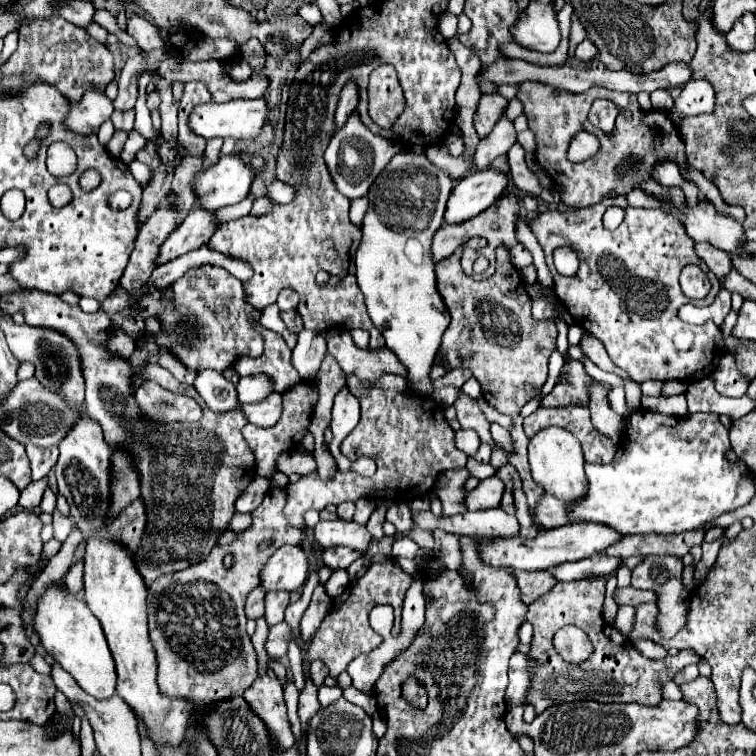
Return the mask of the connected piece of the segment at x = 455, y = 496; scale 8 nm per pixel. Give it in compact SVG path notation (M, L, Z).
M449 469L445 473L441 473L435 481L435 491L441 499L443 505L443 513L441 517L453 517L457 513L465 513L465 499L467 499L467 491L465 481L469 479L469 469Z

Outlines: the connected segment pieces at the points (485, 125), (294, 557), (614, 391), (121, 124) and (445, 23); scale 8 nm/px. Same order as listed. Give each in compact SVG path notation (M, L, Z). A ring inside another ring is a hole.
M497 93L481 95L475 117L473 117L473 125L475 125L475 131L479 137L485 137L493 129L495 119L499 119L499 113L503 113L505 107L507 107L507 101L501 95L497 95Z
M295 545L279 547L261 569L263 591L297 591L309 573L307 553Z
M621 385L611 387L611 389L609 389L609 393L607 393L607 399L609 399L611 409L613 409L615 413L619 413L619 415L621 415L621 399L625 399L625 391L623 391L623 387L621 387Z
M115 111L111 115L111 121L115 125L115 129L123 129L123 131L133 131L133 121L135 121L135 111L127 111L127 113L119 113Z
M445 13L445 15L441 17L441 21L439 21L439 31L441 31L441 35L443 35L445 39L455 37L455 33L457 33L457 17L451 15L451 13Z

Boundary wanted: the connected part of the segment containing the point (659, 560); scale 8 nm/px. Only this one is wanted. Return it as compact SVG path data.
M645 557L635 569L633 569L633 577L631 577L631 585L635 589L653 589L657 593L657 609L659 609L659 623L665 631L677 633L685 619L687 619L687 599L689 599L689 591L683 587L681 583L681 571L683 571L683 563L679 557Z

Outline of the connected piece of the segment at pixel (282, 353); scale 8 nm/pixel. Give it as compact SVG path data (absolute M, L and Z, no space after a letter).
M259 325L259 329L263 331L263 339L265 339L263 357L239 359L239 363L235 363L235 371L241 377L263 373L271 379L275 393L285 393L287 389L293 389L295 385L301 383L299 373L291 367L291 349L287 347L287 343L283 341L281 335L269 331L261 325Z

